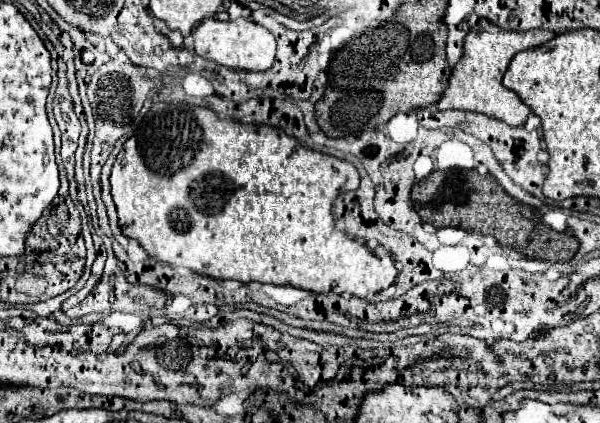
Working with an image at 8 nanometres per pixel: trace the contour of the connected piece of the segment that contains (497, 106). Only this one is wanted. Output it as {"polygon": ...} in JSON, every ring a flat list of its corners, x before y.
{"polygon":[[480,19,470,33,464,39,464,53,460,61,454,65,452,75,448,79,448,89,444,91,442,99,436,103,440,111,446,109,460,109,460,111,472,111,482,113,488,117,494,117,498,121,504,121,512,127,524,125,526,117,530,115,530,109,518,99,518,95,502,85,504,71,508,69,510,59,526,49,540,47,548,43,554,37,552,31,538,29,538,31,502,31,500,27,494,27,486,19]]}

